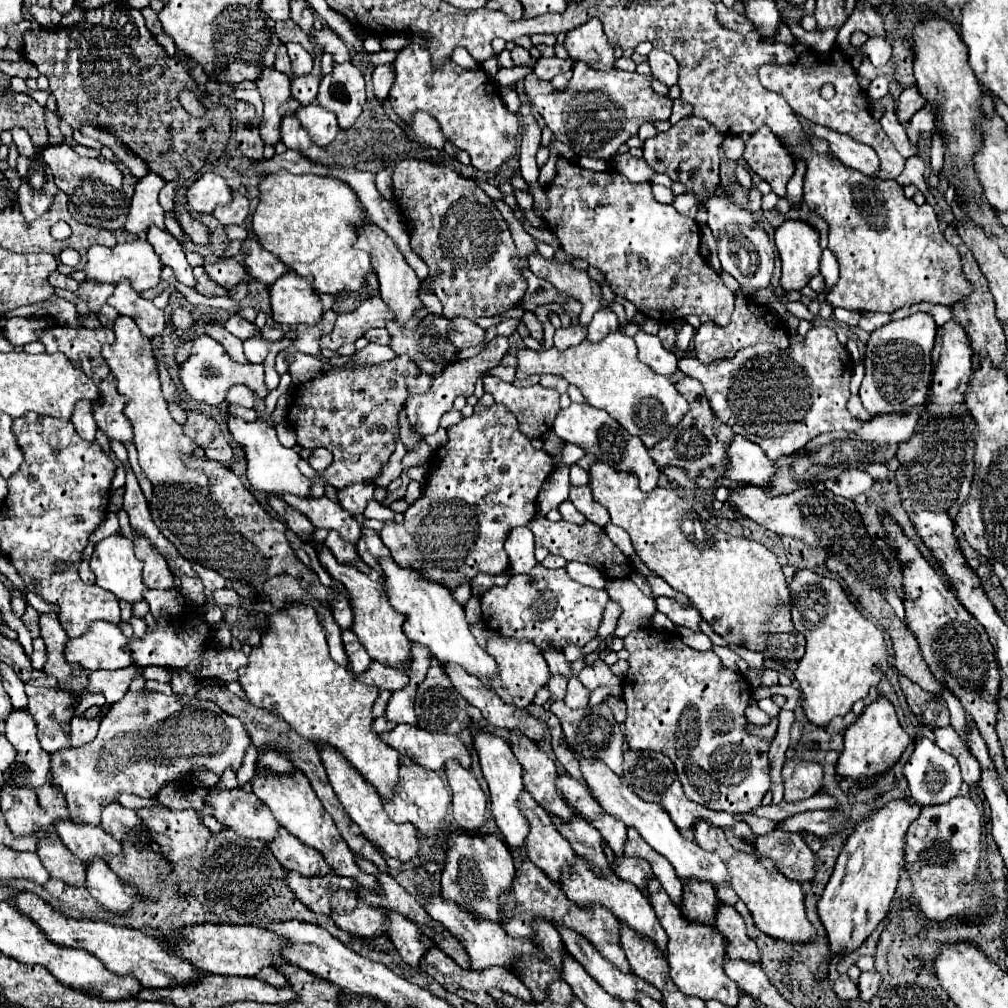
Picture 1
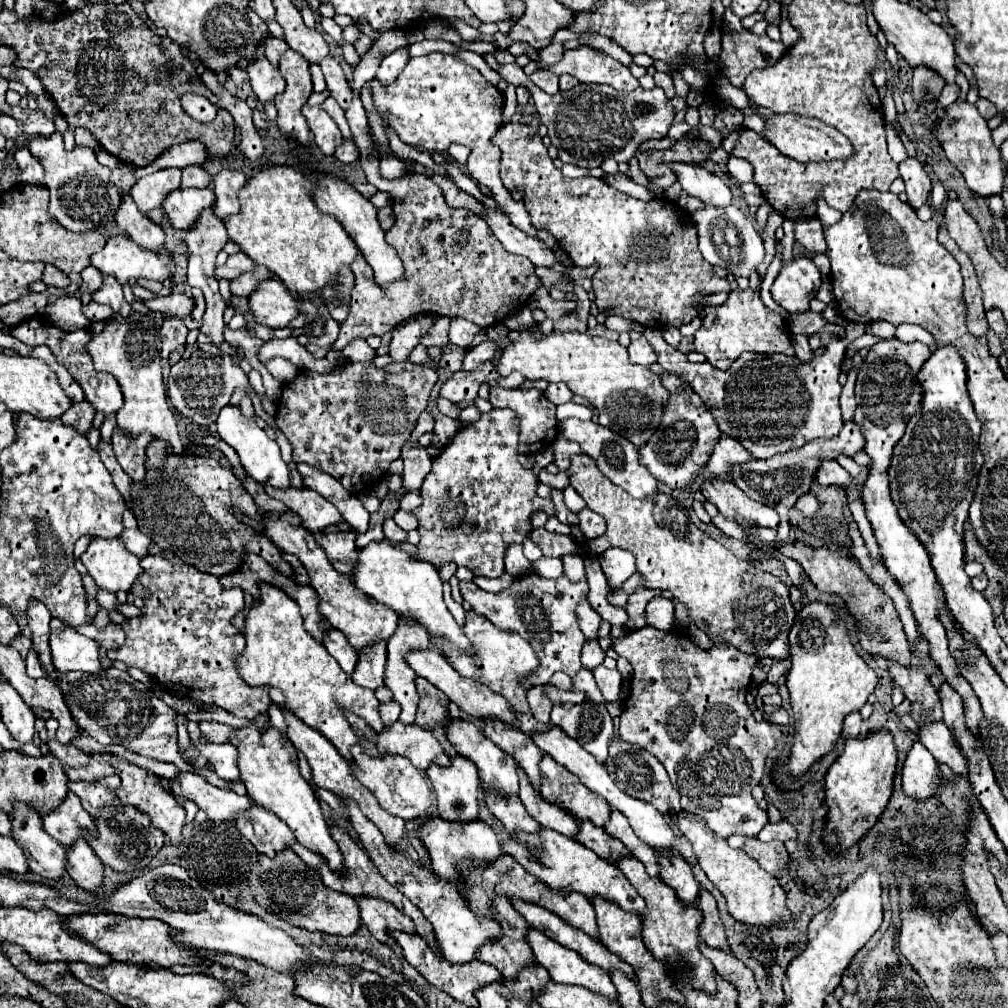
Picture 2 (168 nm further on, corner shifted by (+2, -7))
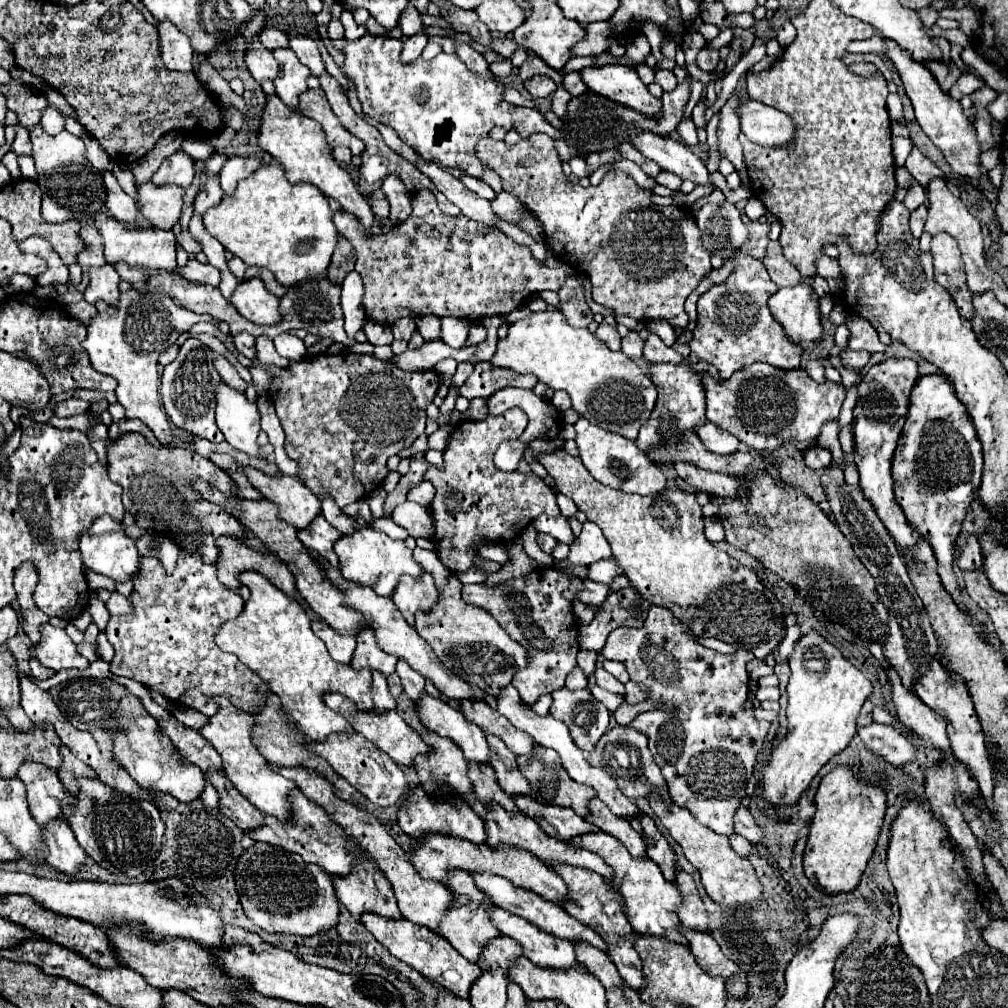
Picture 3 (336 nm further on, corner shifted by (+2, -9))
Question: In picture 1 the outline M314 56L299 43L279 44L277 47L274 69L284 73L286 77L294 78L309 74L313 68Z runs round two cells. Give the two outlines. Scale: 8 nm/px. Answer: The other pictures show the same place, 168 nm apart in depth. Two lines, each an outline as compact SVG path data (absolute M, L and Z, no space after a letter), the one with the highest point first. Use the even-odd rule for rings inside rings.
M287 43L286 49L291 60L294 77L309 74L313 68L314 56L299 43Z
M279 44L277 47L274 69L276 69L277 72L284 73L286 77L294 78L291 60L286 49L286 44Z

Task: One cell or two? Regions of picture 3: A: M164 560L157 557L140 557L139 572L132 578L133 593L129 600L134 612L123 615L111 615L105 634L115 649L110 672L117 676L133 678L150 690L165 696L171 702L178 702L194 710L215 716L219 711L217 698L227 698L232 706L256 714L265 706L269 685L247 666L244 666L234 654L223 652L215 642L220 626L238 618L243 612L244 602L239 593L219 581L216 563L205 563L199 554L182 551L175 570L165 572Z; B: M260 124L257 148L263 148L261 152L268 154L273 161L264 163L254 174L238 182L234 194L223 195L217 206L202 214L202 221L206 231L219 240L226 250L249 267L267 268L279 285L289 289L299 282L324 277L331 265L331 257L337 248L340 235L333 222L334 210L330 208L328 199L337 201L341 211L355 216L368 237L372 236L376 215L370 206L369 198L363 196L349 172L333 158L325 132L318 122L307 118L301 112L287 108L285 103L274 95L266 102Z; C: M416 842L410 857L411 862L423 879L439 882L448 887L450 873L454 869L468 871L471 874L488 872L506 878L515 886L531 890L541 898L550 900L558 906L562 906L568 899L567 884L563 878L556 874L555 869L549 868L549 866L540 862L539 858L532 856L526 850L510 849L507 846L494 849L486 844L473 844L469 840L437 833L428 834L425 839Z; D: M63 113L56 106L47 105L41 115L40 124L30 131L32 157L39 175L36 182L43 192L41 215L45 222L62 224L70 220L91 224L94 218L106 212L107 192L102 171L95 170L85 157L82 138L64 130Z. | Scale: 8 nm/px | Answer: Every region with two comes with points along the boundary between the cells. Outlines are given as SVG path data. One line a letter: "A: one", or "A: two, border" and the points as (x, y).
A: one
B: two, border (273, 161), (276, 161), (281, 166), (290, 183), (305, 182), (312, 184), (327, 199)
C: one
D: two, border (40, 124), (46, 133), (56, 134), (63, 130)

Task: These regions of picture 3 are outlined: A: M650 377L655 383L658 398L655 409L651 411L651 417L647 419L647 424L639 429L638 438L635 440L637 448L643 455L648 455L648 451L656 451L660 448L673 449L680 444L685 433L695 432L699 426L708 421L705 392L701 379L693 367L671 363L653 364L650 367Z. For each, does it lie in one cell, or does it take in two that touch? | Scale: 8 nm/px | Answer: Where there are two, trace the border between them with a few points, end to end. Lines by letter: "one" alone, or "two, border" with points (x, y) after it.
A: one

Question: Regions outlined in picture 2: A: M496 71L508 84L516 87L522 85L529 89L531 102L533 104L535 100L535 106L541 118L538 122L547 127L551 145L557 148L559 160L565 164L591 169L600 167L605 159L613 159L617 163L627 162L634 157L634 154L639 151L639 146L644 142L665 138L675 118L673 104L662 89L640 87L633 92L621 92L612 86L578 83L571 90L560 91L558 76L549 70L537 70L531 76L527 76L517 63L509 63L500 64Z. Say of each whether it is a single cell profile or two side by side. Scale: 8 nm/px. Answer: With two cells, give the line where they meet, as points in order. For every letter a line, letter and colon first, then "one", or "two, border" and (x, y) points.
A: two, border (530, 76), (529, 79), (536, 86), (548, 93), (559, 91)

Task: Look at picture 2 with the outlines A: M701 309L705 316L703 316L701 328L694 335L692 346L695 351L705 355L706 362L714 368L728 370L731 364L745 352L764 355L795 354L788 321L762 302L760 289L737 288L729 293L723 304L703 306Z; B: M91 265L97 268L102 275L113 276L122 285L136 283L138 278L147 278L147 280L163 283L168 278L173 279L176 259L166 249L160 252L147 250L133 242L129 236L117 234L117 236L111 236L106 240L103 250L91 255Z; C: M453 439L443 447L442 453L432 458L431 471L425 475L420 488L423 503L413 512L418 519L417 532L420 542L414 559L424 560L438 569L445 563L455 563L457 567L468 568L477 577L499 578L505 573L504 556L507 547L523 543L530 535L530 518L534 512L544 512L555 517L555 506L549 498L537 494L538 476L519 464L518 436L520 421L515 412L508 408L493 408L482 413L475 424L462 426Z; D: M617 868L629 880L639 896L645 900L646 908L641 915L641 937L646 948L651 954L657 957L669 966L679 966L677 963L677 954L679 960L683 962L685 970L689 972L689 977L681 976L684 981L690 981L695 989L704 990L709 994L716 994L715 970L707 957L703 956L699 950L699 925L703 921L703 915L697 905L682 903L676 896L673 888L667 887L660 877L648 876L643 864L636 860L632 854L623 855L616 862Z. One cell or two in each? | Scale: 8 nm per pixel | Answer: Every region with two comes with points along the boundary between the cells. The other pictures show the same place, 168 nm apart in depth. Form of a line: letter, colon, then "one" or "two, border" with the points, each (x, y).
A: one
B: one
C: one
D: one

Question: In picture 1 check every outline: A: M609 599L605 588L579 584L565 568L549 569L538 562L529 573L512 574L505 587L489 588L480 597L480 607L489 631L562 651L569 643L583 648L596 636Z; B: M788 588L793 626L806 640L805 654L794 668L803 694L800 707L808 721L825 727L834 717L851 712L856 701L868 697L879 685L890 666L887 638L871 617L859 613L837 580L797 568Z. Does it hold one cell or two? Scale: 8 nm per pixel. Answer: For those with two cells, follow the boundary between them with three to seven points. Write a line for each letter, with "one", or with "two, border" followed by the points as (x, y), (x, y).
A: one
B: one

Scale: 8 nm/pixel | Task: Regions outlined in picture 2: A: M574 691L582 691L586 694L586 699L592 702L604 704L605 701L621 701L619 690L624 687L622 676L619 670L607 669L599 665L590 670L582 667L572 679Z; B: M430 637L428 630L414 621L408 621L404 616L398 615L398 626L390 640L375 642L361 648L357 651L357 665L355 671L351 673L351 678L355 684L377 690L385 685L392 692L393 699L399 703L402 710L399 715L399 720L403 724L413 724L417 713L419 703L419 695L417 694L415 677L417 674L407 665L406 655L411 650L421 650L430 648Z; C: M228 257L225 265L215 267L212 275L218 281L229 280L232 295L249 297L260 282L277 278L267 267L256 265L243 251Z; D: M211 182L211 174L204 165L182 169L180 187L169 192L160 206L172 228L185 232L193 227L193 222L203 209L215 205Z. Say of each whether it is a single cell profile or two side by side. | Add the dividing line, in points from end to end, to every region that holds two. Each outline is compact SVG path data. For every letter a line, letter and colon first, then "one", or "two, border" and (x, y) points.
A: two, border (593, 670), (594, 682), (605, 700)
B: two, border (387, 641), (386, 660), (383, 669), (384, 684)
C: two, border (256, 265), (242, 272), (229, 280)
D: two, border (180, 187), (195, 188), (209, 187)

